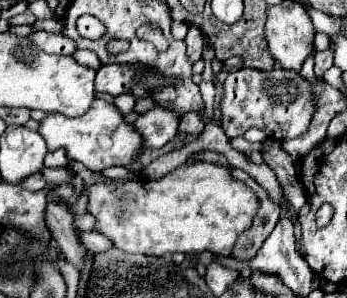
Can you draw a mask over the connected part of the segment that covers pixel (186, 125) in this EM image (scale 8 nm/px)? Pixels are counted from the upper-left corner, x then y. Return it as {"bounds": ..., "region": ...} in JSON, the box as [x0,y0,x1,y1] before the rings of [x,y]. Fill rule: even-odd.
{"bounds":[179,112,204,133],"region":[[[189,112],[181,118],[179,129],[183,132],[202,133],[204,131],[204,122],[195,112]]]}

